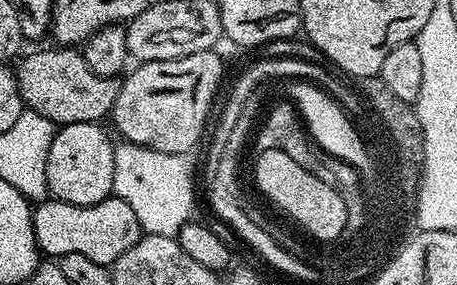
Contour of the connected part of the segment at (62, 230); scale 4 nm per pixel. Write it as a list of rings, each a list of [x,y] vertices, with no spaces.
[[[110,197],[95,205],[71,205],[55,198],[33,207],[33,232],[38,252],[49,257],[60,257],[67,253],[83,253],[91,261],[112,265],[131,245],[141,240],[142,230],[139,217],[127,205],[127,201]]]

